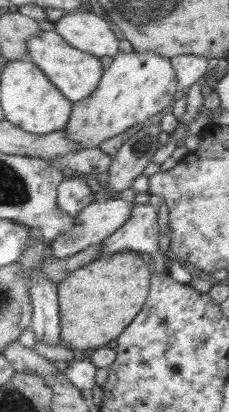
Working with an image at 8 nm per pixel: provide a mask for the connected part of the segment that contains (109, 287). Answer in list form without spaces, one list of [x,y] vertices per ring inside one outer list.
[[[132,251],[100,257],[70,273],[57,285],[63,343],[72,349],[98,349],[120,337],[120,333],[142,309],[148,297],[152,274],[140,254]]]

